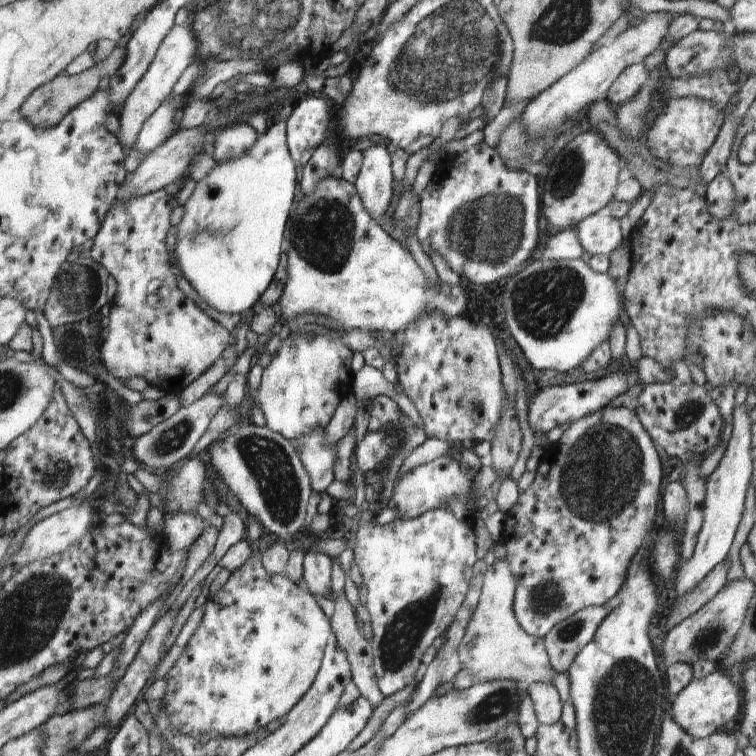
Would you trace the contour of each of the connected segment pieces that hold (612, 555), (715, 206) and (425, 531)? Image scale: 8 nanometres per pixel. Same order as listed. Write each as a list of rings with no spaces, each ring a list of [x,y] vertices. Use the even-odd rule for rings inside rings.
[[[608,406],[574,422],[568,430],[564,430],[564,434],[560,436],[558,442],[545,449],[534,482],[528,486],[528,490],[520,492],[518,502],[505,513],[502,530],[502,543],[506,548],[506,552],[508,552],[505,560],[508,560],[510,570],[516,576],[516,582],[518,582],[516,584],[516,596],[514,596],[514,615],[524,632],[544,640],[544,647],[548,652],[550,664],[552,664],[552,668],[556,670],[556,673],[567,673],[568,668],[572,668],[574,658],[578,656],[578,652],[594,640],[602,620],[606,618],[610,610],[614,610],[614,606],[620,604],[620,590],[626,577],[625,572],[633,570],[638,561],[641,560],[642,555],[644,557],[648,555],[654,540],[654,528],[659,518],[661,482],[662,466],[658,452],[654,447],[652,438],[640,423],[635,412],[630,411],[625,406],[619,408]]]
[[[720,173],[706,188],[706,208],[714,218],[728,219],[736,206],[736,196],[734,184],[728,180],[726,173]]]
[[[434,508],[422,516],[403,520],[398,518],[390,524],[374,525],[367,515],[358,516],[356,528],[350,537],[354,563],[362,575],[366,589],[366,610],[370,615],[374,672],[378,690],[384,697],[392,696],[415,680],[416,672],[422,664],[422,657],[438,637],[444,637],[452,624],[456,612],[463,605],[468,594],[476,556],[476,536],[471,524],[464,524],[446,509]]]

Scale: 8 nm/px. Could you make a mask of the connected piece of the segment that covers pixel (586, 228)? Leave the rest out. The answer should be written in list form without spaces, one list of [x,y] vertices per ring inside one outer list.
[[[608,207],[578,223],[576,236],[584,251],[592,255],[609,255],[624,240],[620,220],[611,215]]]

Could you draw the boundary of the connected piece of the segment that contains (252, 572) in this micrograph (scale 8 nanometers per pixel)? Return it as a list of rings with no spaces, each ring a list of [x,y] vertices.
[[[254,544],[250,558],[244,562],[244,565],[236,572],[232,573],[230,578],[226,580],[226,584],[222,586],[219,594],[214,594],[214,598],[208,599],[204,604],[204,619],[200,620],[198,628],[194,630],[192,638],[188,640],[188,646],[182,650],[180,658],[176,660],[176,664],[168,670],[166,678],[168,678],[167,692],[162,696],[162,704],[164,710],[167,710],[168,722],[174,726],[174,730],[178,730],[180,734],[192,736],[198,740],[210,740],[214,736],[232,736],[239,738],[244,734],[250,734],[259,728],[270,724],[276,718],[288,715],[289,711],[300,701],[300,698],[305,697],[312,682],[316,680],[318,670],[321,668],[322,658],[324,656],[326,642],[332,636],[332,626],[330,620],[324,614],[322,608],[316,602],[314,596],[306,590],[305,587],[300,587],[294,582],[288,580],[286,574],[268,574],[261,562],[260,544]]]

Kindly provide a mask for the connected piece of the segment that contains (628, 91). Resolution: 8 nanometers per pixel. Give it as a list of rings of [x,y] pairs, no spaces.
[[[643,62],[628,66],[610,86],[607,99],[612,102],[611,104],[622,106],[624,102],[632,100],[632,96],[638,94],[642,86],[646,86],[648,78],[650,78],[650,71],[646,69]]]

